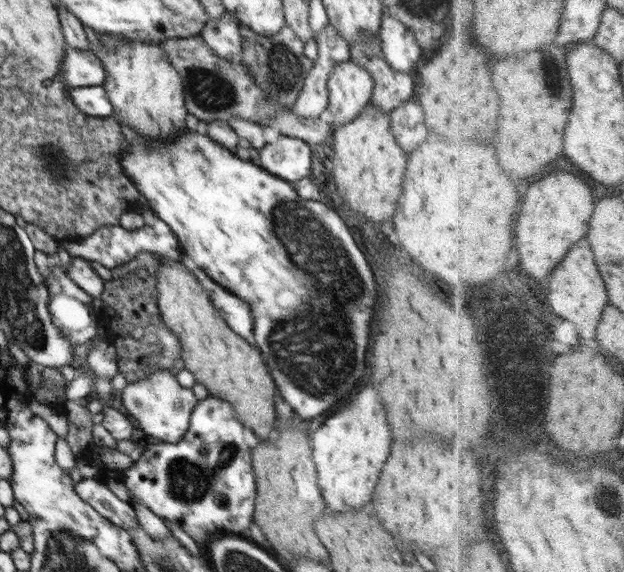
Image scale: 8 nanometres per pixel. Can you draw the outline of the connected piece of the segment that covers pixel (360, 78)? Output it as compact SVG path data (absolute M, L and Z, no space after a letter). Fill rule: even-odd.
M350 60L333 68L327 82L333 129L353 122L369 104L373 88L370 72Z

